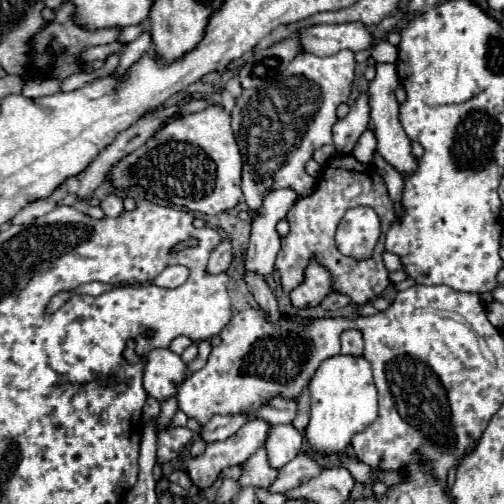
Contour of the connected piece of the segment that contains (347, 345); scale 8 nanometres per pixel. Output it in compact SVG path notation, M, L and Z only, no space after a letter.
M344 330L340 334L340 342L342 342L342 354L360 356L364 350L364 338L360 330Z

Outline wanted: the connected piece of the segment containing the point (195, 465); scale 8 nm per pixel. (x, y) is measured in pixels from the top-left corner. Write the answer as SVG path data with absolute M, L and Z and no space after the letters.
M252 420L248 424L244 424L234 436L230 436L228 440L222 440L222 442L214 442L206 448L206 452L202 456L188 456L184 458L182 462L182 470L188 472L192 484L198 488L198 490L204 490L204 488L210 488L216 478L222 474L222 470L228 470L228 468L234 468L238 464L244 464L260 446L264 446L266 442L266 436L268 436L268 424L264 420Z

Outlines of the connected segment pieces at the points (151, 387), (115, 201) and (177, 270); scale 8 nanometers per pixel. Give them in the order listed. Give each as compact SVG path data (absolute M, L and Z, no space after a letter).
M154 348L142 356L144 364L144 390L164 402L166 398L178 392L178 386L184 380L186 364L170 348Z
M106 196L104 200L102 200L102 204L100 204L100 208L106 212L106 216L108 218L118 218L118 216L122 216L124 214L124 206L122 206L122 198L118 198L118 196Z
M182 265L169 266L157 276L150 284L162 288L174 289L182 285L189 277L189 270Z

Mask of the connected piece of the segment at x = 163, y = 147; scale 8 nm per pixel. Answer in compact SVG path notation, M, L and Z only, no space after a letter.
M208 106L206 110L172 118L158 128L146 144L110 170L108 180L118 190L142 186L148 194L190 212L220 214L236 208L242 200L240 170L242 156L230 130L230 114L222 106Z

